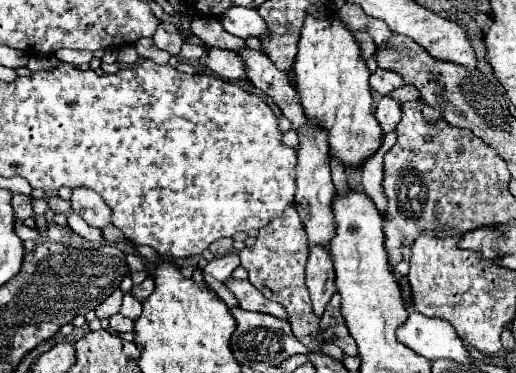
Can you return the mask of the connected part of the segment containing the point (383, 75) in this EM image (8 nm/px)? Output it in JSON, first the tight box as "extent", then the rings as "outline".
{"extent":[370,70,404,94],"outline":[[[376,70],[372,76],[370,76],[370,86],[378,92],[378,94],[390,94],[392,90],[404,86],[404,80],[400,76],[396,76],[394,72],[390,70]]]}

